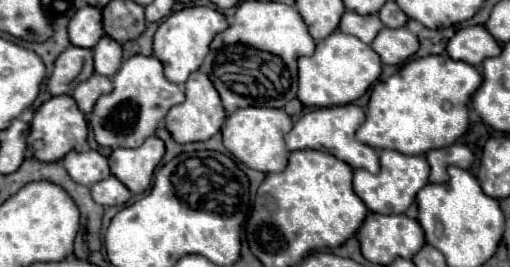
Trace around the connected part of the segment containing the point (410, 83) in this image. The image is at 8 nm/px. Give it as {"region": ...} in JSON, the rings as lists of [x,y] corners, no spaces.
{"region":[[[441,55],[413,59],[387,81],[375,83],[367,105],[367,119],[357,129],[357,139],[373,149],[395,149],[405,155],[423,155],[431,149],[449,147],[467,131],[467,105],[481,81],[481,73],[463,61],[443,61]]]}

